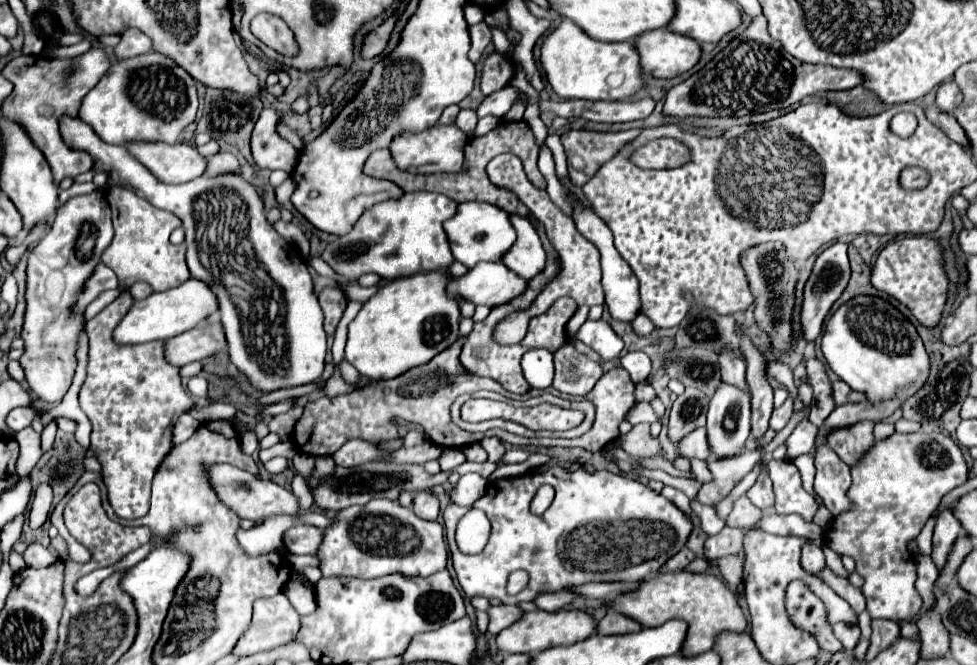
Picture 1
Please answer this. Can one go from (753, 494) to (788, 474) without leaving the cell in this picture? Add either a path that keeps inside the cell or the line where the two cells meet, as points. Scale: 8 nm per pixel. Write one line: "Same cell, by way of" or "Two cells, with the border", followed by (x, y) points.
Two cells, with the border (765, 464), (768, 472), (768, 477), (771, 479), (772, 482), (774, 492), (773, 510)

